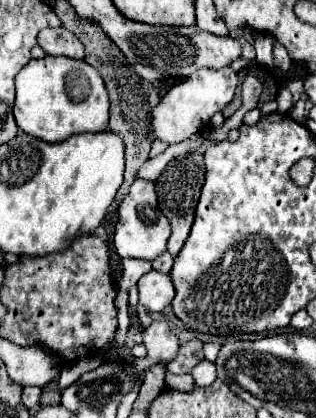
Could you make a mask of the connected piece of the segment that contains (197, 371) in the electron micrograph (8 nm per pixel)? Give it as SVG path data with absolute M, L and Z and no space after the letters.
M204 359L190 371L190 375L198 387L210 387L216 379L216 365Z

